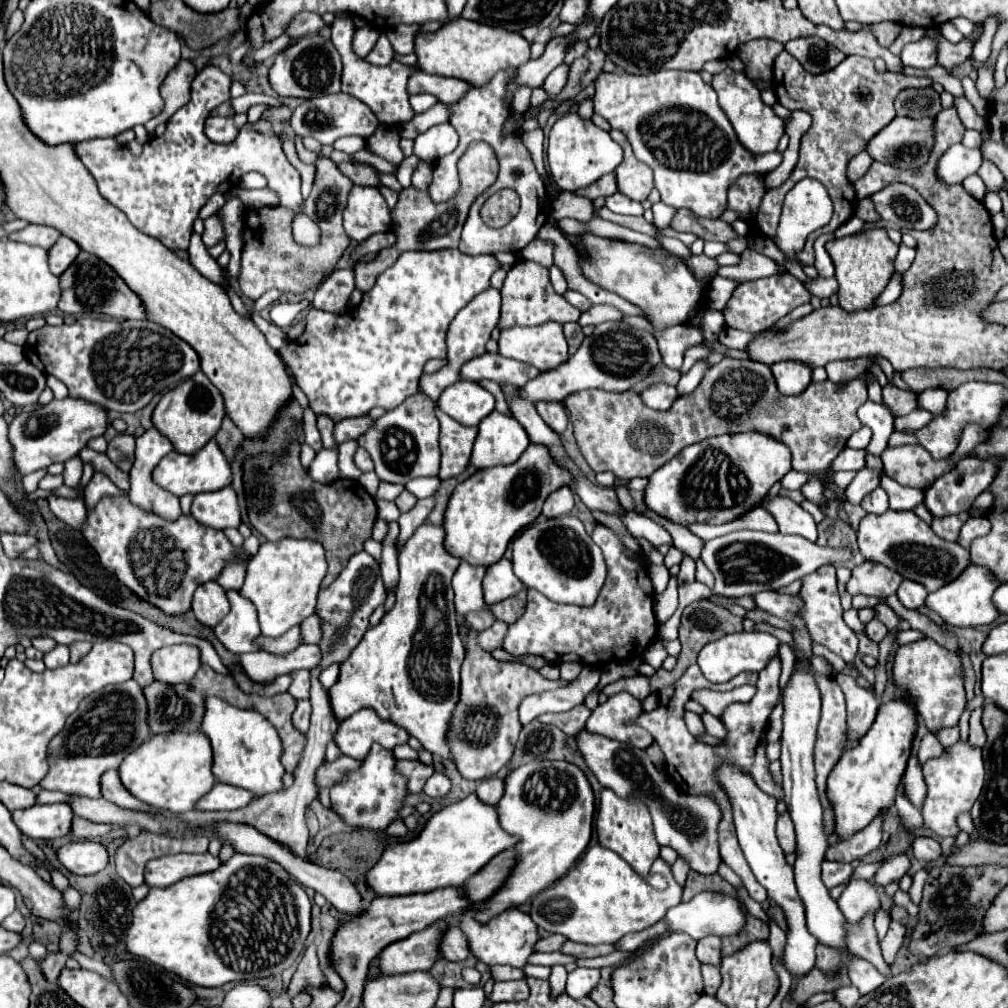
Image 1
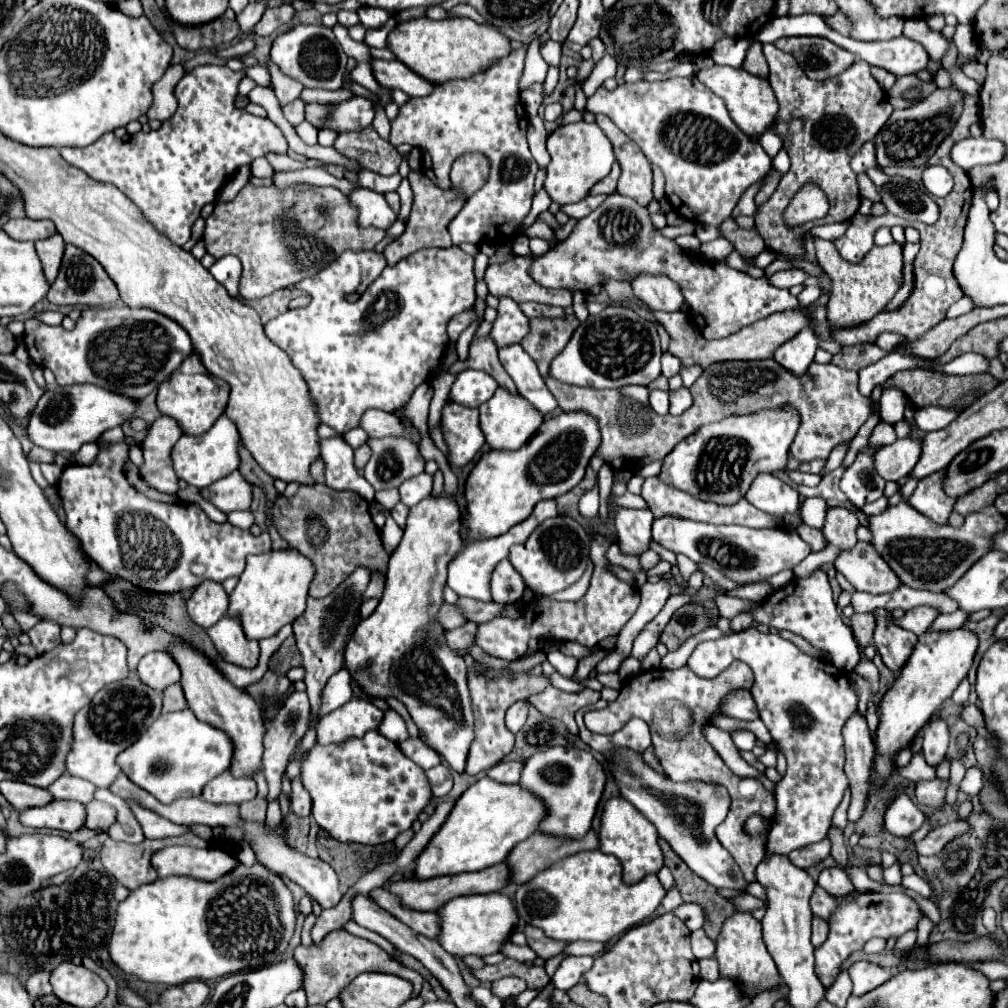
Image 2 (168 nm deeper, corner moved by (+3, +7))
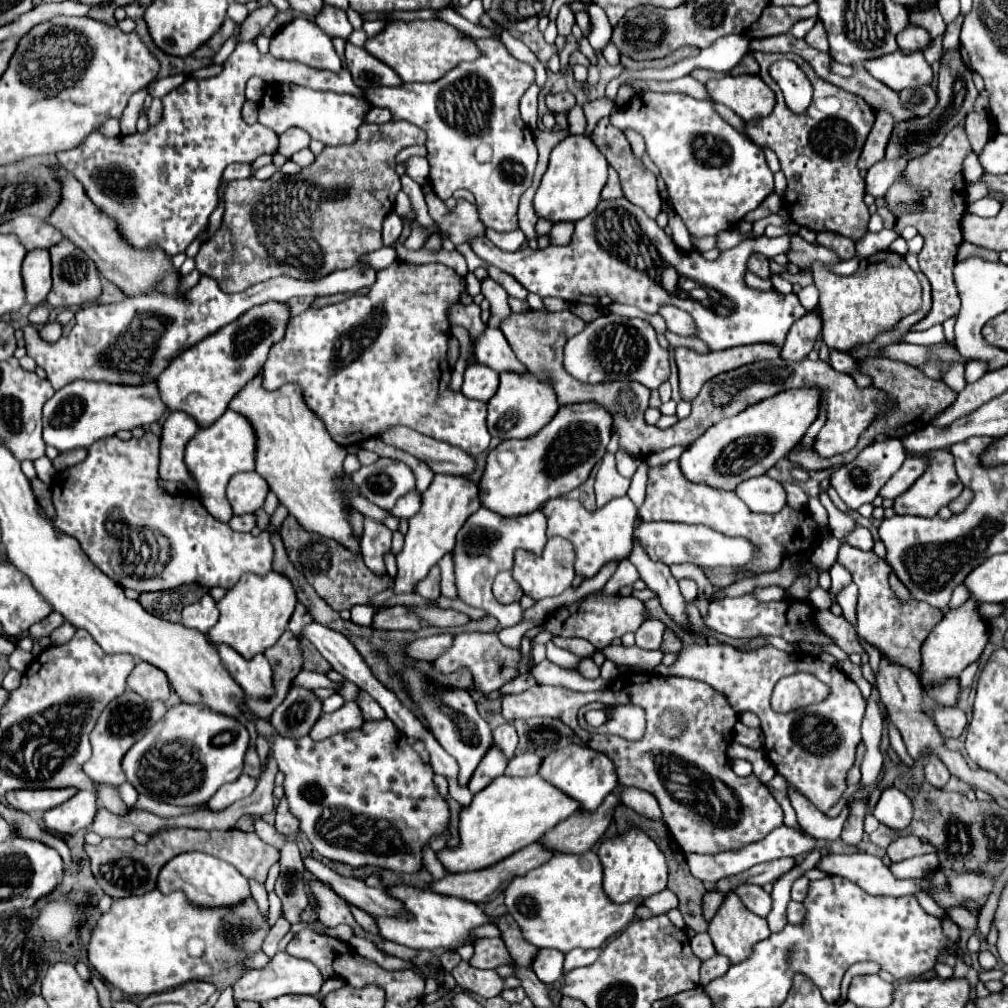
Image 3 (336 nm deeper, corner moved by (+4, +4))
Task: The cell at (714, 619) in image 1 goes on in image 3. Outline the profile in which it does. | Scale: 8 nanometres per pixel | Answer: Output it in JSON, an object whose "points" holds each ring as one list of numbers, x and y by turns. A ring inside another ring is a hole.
{"points":[[665,629,663,643,661,643,661,651,663,651,663,653,677,653,679,649,681,649,681,641,679,641,679,637,677,637,671,629]]}

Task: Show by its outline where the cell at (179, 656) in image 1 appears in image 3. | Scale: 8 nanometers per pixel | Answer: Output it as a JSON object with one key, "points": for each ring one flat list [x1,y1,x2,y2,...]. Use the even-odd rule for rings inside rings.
{"points":[[139,661,135,665,127,677,127,687,147,701,167,701,171,693,167,675,145,661]]}

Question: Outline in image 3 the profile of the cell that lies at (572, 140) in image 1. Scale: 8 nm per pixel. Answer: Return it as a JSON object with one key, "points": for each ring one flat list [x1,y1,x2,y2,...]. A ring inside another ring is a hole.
{"points":[[569,135,551,151,549,167,533,197,535,213,539,219,547,219,551,223,561,223,561,221,575,223,587,217,597,207,605,183,607,183,607,161,601,155,601,151,595,147,595,143,589,137]]}

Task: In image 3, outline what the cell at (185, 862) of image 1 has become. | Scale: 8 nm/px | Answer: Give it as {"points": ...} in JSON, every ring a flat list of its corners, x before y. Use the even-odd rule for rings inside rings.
{"points":[[191,851,191,853,181,853,173,857,159,873,157,879,157,889,161,893,171,893,171,891,183,891,187,901,197,907,235,907,251,897,249,891,249,881,229,863,201,853,201,851]]}

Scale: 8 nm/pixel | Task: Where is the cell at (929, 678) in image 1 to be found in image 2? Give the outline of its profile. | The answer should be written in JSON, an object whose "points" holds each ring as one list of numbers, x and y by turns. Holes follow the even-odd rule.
{"points":[[936,716,934,720,930,720,924,726,922,732,924,732,924,744,922,744,924,758,930,766,938,766,938,762,944,758,944,754,948,750,948,742,950,742,948,724,944,718]]}

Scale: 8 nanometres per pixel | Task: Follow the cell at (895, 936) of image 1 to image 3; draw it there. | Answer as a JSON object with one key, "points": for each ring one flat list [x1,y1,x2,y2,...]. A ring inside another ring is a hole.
{"points":[[872,961,859,962,849,967,841,982,841,997,847,999,848,989,854,976,877,974,879,971,879,965]]}

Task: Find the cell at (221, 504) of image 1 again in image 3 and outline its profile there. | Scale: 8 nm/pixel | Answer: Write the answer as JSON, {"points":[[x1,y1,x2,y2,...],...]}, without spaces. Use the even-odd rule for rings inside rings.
{"points":[[255,471,237,473,231,477,227,485,227,499,235,515,259,511,265,503,267,493,269,493,267,481,261,475,257,475]]}

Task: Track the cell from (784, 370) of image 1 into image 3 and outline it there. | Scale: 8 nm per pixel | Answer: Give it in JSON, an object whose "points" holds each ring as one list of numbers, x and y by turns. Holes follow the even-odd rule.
{"points":[[809,311,799,319,799,323,793,323,791,331,787,333,781,357,789,361,803,361,809,351,815,345,815,339,821,331,821,317,817,311]]}

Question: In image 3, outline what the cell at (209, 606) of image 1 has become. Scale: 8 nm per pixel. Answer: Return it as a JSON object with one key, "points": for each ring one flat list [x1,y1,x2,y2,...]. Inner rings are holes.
{"points":[[209,593,203,595,197,603,191,603,181,611,181,623,201,633,207,633,217,623,217,619,219,619,217,603]]}

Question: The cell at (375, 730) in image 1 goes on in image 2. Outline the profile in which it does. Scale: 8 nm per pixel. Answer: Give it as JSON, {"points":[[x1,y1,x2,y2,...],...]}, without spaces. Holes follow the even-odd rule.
{"points":[[354,696,344,706,322,716,316,734,320,744,342,744,350,738,360,738,368,730,378,730,384,720,384,712,372,702]]}

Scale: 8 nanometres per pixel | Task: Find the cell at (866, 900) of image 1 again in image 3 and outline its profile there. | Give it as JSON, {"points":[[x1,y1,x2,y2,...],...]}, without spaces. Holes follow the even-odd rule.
{"points":[[787,783,787,793,789,793,789,801,791,801,791,805,793,805,795,813,797,813,799,825,809,835,813,835,815,839,825,839,825,841,839,839,843,823,845,823,845,819,849,815,849,807,847,805,843,807,843,811,835,819,829,819,819,809,815,809,811,805,811,801,807,801,791,783]]}

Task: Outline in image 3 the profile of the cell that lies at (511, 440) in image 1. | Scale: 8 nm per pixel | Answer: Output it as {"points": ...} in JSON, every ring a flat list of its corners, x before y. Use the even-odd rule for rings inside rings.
{"points":[[503,371,499,389,489,401,487,427,489,427,489,433,501,441,527,439,527,437,535,435,537,431,541,431,541,427,545,427,553,419,553,415,557,413,559,407,561,405,557,401,551,379,543,381,539,377,533,377,531,371,525,371,525,375,519,375,513,371]]}

